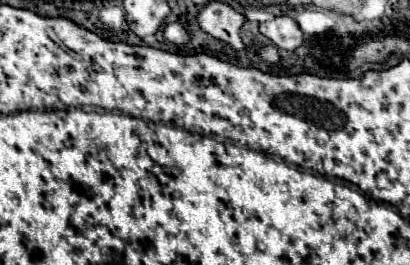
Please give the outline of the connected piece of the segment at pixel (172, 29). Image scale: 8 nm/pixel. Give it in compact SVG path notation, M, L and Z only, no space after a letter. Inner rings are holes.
M166 26L166 28L164 28L164 36L166 36L170 42L178 44L178 46L182 46L182 44L188 42L188 32L186 32L182 26Z

